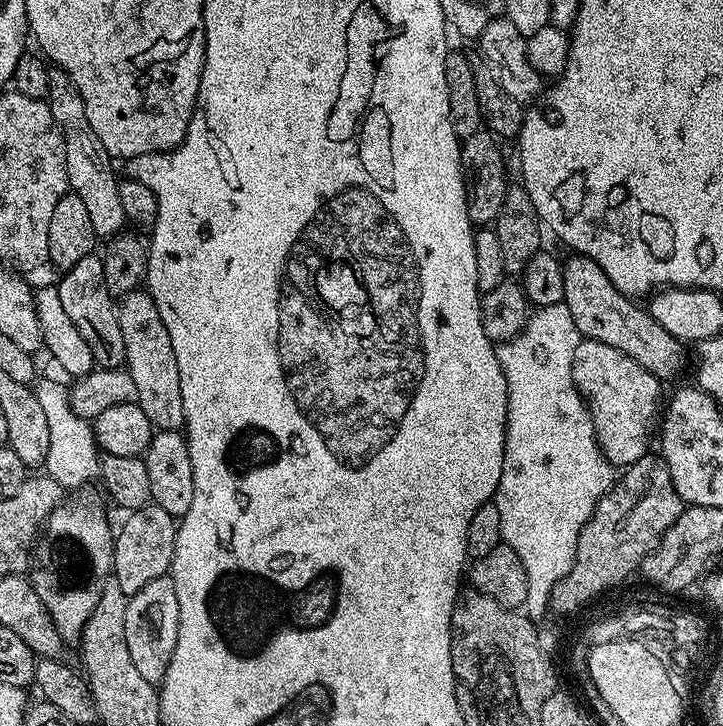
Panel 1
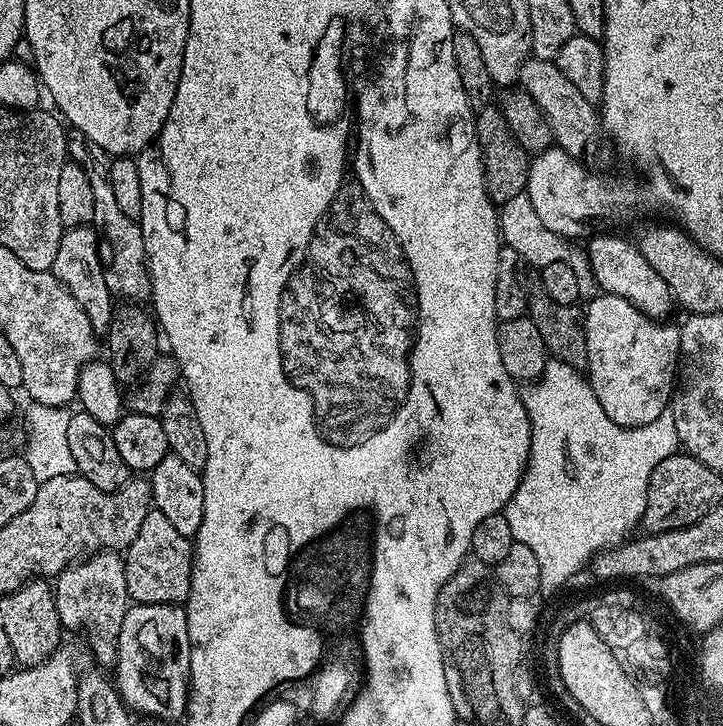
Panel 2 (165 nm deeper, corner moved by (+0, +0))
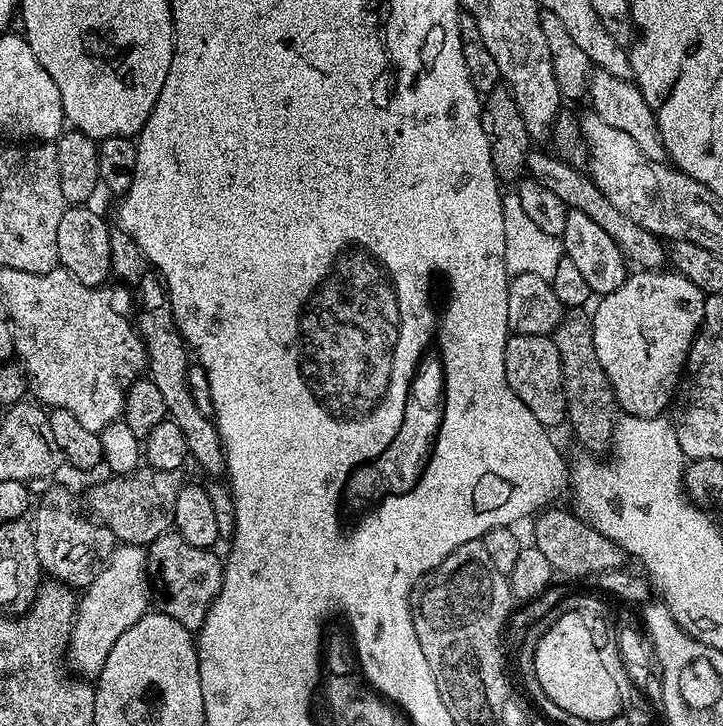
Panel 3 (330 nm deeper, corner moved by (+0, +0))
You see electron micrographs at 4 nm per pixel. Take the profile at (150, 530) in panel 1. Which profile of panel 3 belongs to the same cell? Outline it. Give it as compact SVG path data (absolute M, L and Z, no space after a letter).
M174 530L163 532L159 538L150 545L147 545L146 555L148 557L148 574L149 577L160 587L160 604L159 611L166 613L174 622L182 622L186 630L193 634L199 633L200 628L206 622L206 614L214 598L220 592L222 578L224 577L224 566L221 557L216 557L215 551L198 546L190 546L190 542L183 540Z

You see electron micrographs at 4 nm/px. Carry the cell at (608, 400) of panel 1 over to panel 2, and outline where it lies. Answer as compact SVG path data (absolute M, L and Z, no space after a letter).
M596 294L587 301L588 308L583 309L584 329L586 330L586 350L588 366L586 379L592 385L594 394L610 414L614 422L623 428L646 426L658 418L658 414L669 411L672 389L676 382L676 373L680 363L680 330L672 322L652 320L642 314L626 298Z

